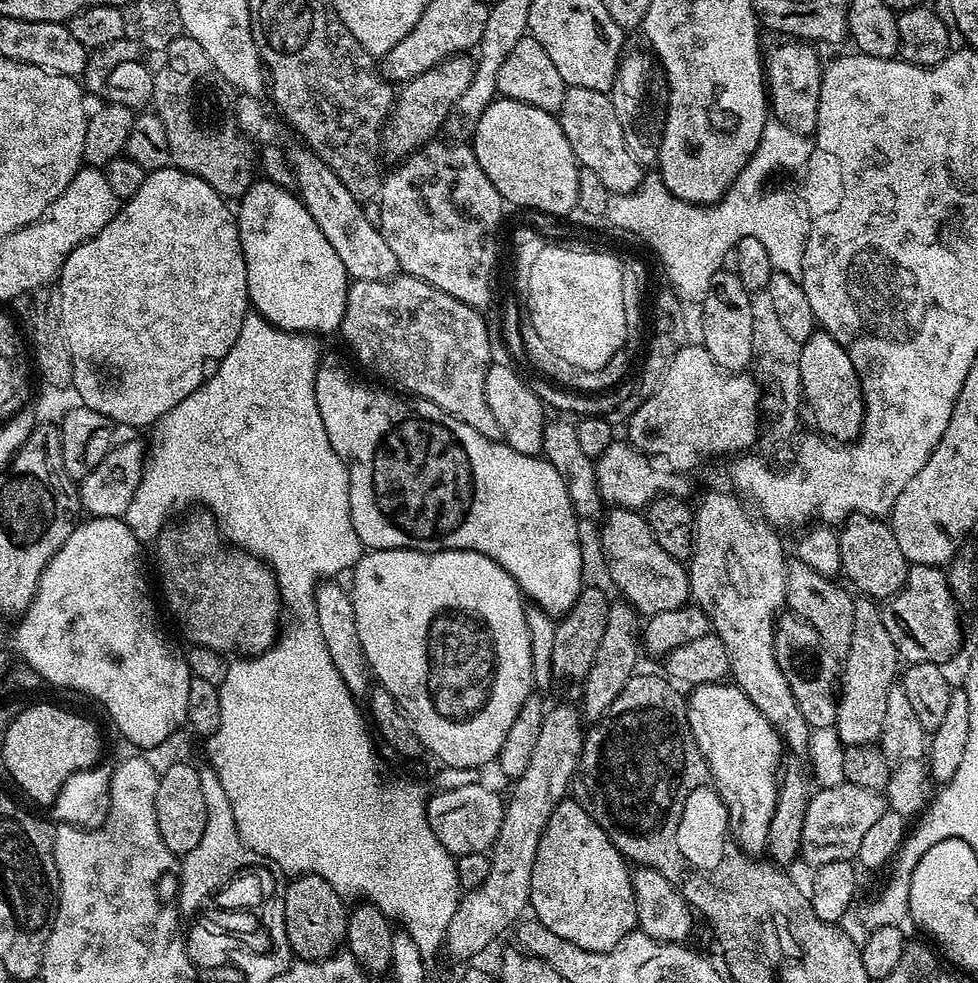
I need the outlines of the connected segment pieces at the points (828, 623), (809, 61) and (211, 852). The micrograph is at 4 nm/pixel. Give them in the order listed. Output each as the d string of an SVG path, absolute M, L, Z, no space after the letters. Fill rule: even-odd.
M801 562L789 563L784 602L787 611L812 626L824 645L840 658L850 650L850 638L854 634L854 596L843 583L835 583L838 582L833 577L823 576L809 565Z
M804 42L780 44L766 56L766 92L775 119L793 132L812 134L816 130L816 111L820 101L822 60L816 57L815 47Z
M211 764L199 765L202 782L202 798L206 798L206 831L202 834L198 846L183 856L178 864L180 872L180 908L179 911L191 914L198 910L200 896L212 888L218 892L222 882L229 877L234 868L243 866L248 860L256 860L256 851L245 844L238 834L238 826L234 822L234 806L230 806L230 798L226 798L226 790L222 790L222 782Z

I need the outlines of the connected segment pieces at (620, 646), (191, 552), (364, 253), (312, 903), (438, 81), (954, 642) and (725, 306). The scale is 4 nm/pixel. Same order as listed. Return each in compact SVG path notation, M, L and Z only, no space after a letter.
M614 600L609 603L606 629L604 629L602 634L602 643L598 648L597 657L594 658L594 664L591 666L582 684L584 696L580 706L583 715L587 719L589 717L589 721L592 722L601 718L605 710L613 704L613 700L621 692L622 686L635 673L636 658L638 654L640 655L637 636L640 624L639 615L629 602L625 600L617 601Z
M196 511L200 512L186 517L177 528L165 527L154 541L164 600L168 603L173 618L180 623L185 638L192 640L188 642L193 645L209 648L221 654L240 652L236 654L243 654L248 658L259 656L276 643L281 631L282 601L280 588L276 585L276 575L260 557L244 551L243 548L225 543L215 519L207 511Z
M303 146L288 148L287 162L291 165L292 173L295 176L295 187L298 195L304 201L308 212L314 218L318 230L334 246L334 254L342 262L342 266L348 271L352 280L387 280L398 272L398 265L394 258L394 250L386 242L386 238L380 233L375 223L368 221L364 213L365 205L342 186L338 174L330 170L310 149Z
M300 874L293 880L296 881L293 884L291 881L284 890L284 928L288 932L288 941L293 953L300 960L325 960L345 943L348 934L349 909L344 908L345 901L322 877Z
M461 54L451 56L442 61L438 67L426 70L418 74L414 79L407 81L404 88L399 89L398 99L392 105L382 133L386 152L395 158L403 158L423 148L425 144L433 139L432 136L453 115L458 98L462 96L462 90L470 86L474 60L471 55Z
M912 564L908 569L908 577L904 587L883 605L886 634L890 634L890 642L894 642L901 661L909 665L916 663L934 663L947 665L947 660L956 656L960 648L960 608L958 597L952 593L948 581L948 573L943 567L934 564Z
M728 274L721 288L716 288L705 295L702 303L699 305L700 311L700 336L702 347L710 354L710 358L720 368L728 374L740 374L745 371L744 368L751 362L754 356L753 341L753 319L751 317L751 306L749 304L749 293L742 286L742 282L734 275Z

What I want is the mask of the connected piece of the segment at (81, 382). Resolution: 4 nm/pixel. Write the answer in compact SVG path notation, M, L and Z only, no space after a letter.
M175 166L149 171L138 194L123 201L112 221L97 236L77 246L60 267L58 311L60 322L64 325L64 337L68 340L68 349L72 355L71 387L76 388L77 394L80 395L79 403L83 407L98 410L98 414L111 420L113 425L129 424L132 428L147 429L155 425L167 412L171 412L174 406L181 404L187 396L194 394L194 390L198 390L208 379L210 369L220 363L230 346L234 346L244 325L244 319L250 314L248 267L244 261L244 249L240 246L240 230L233 213L232 216L228 213L224 200L225 197L215 188L211 188L205 180Z

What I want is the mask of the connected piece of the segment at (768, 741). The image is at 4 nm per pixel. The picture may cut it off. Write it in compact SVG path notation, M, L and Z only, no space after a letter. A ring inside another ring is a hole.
M717 682L714 684L697 684L687 693L686 707L688 709L688 725L692 736L701 742L711 745L706 752L709 758L709 766L719 779L715 783L721 800L727 802L729 821L736 824L736 836L740 839L740 848L744 854L760 854L767 849L768 831L770 830L770 818L776 809L776 793L778 791L778 772L776 767L780 764L780 748L782 752L782 737L773 728L772 723L763 716L750 702L748 695L737 688L732 682Z

